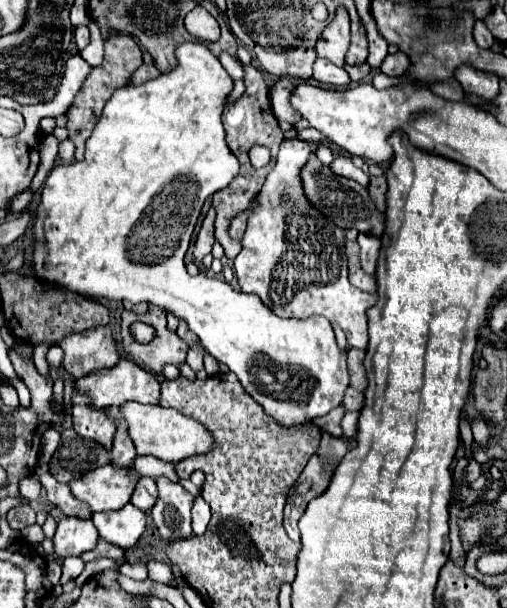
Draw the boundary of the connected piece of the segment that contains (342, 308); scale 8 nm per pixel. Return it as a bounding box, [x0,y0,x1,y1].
[235,173,377,349]

